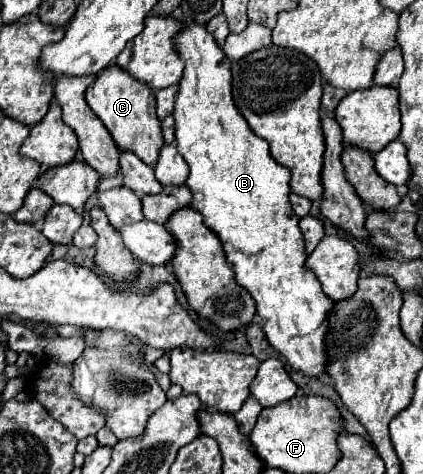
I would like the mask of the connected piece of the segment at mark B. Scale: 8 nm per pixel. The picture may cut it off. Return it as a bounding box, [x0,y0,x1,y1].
[174,23,334,377]

